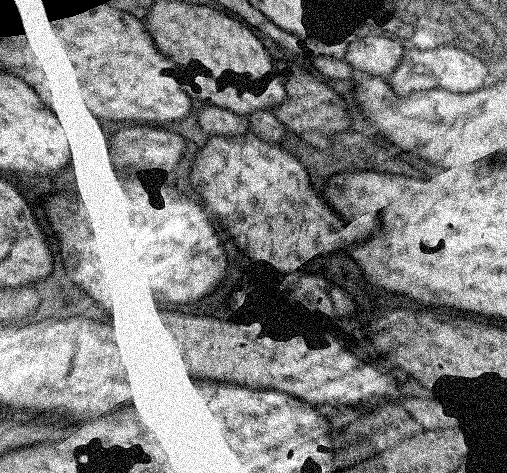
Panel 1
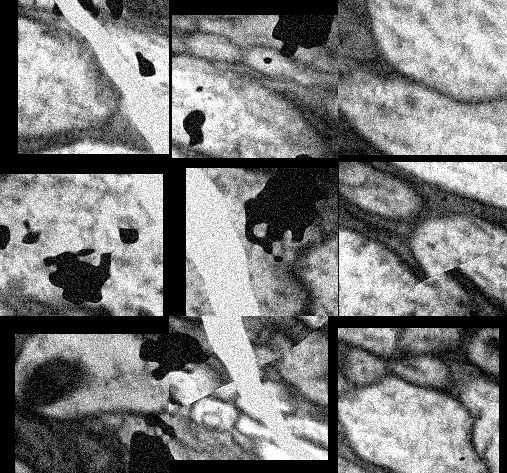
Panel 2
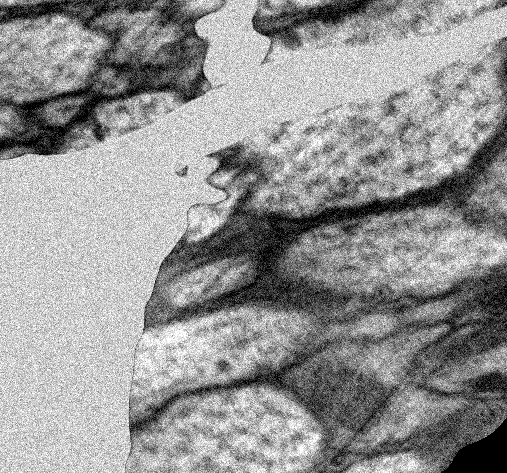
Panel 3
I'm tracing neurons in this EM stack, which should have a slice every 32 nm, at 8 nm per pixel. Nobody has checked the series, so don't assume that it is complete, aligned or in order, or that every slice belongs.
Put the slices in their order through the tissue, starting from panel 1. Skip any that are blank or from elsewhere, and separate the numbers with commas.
1, 3, 2

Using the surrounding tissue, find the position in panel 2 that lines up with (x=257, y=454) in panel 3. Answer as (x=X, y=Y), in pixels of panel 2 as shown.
(x=437, y=11)

